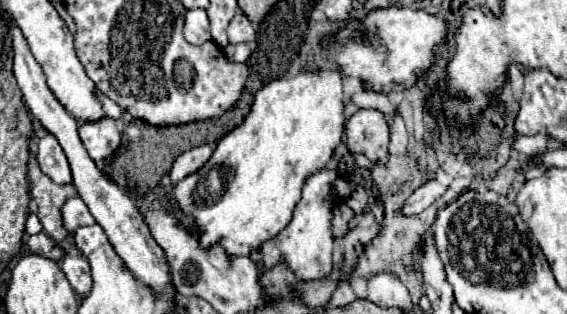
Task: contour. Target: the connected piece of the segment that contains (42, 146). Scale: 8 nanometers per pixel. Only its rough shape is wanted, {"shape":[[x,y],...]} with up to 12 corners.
{"shape":[[55,136],[39,140],[37,162],[57,184],[71,182],[71,168]]}

